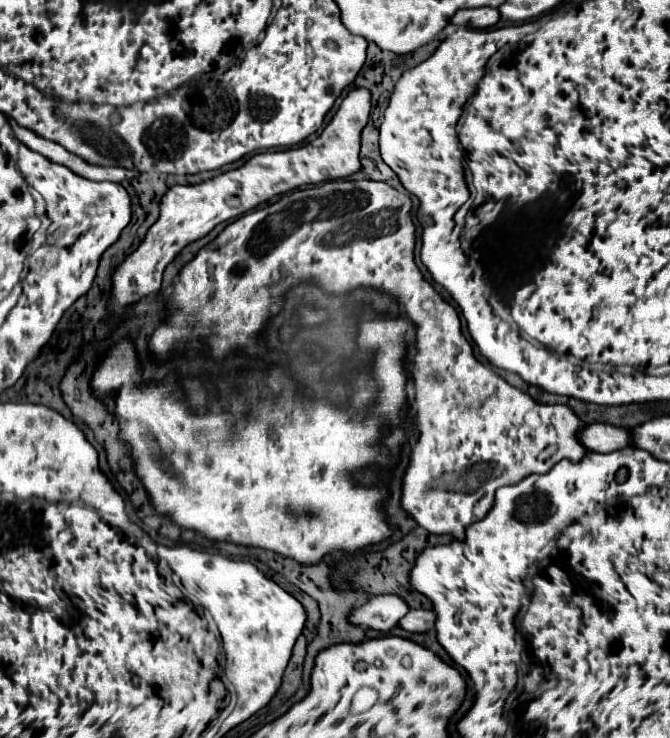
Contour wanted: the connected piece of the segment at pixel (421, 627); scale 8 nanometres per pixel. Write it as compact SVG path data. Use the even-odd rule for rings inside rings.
M418 609L418 611L408 611L400 621L398 621L398 627L402 627L404 631L408 633L424 633L428 629L434 627L434 613L432 611L424 611L424 609Z

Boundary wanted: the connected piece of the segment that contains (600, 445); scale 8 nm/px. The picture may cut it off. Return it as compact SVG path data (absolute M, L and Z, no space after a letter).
M592 423L578 433L578 443L586 451L610 453L620 447L630 447L630 431L622 427L614 427L614 425Z

